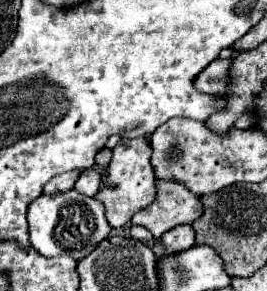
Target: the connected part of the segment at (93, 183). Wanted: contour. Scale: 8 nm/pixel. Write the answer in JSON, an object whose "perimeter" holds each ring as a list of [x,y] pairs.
{"perimeter":[[[87,169],[81,173],[81,179],[75,183],[75,191],[81,195],[95,197],[101,189],[101,175],[95,169]]]}

